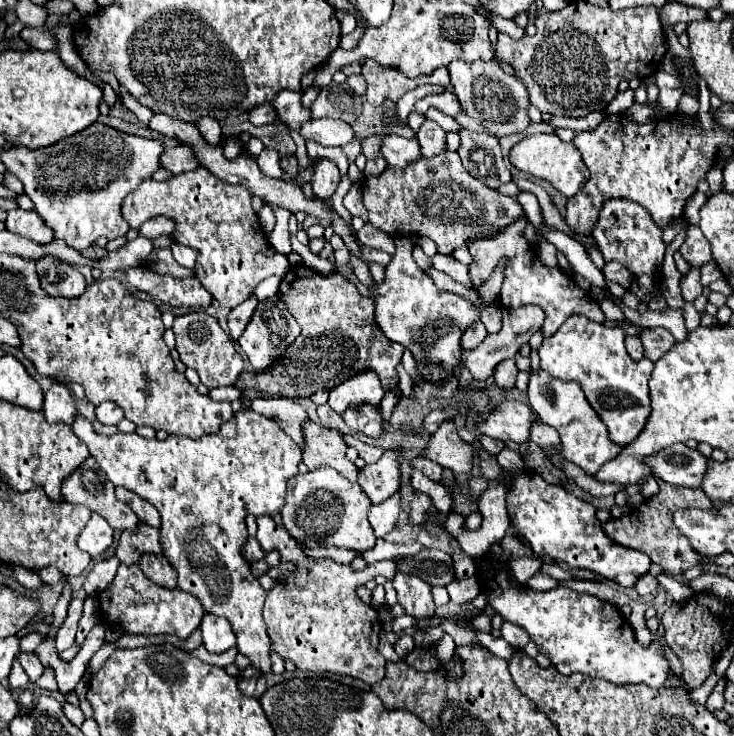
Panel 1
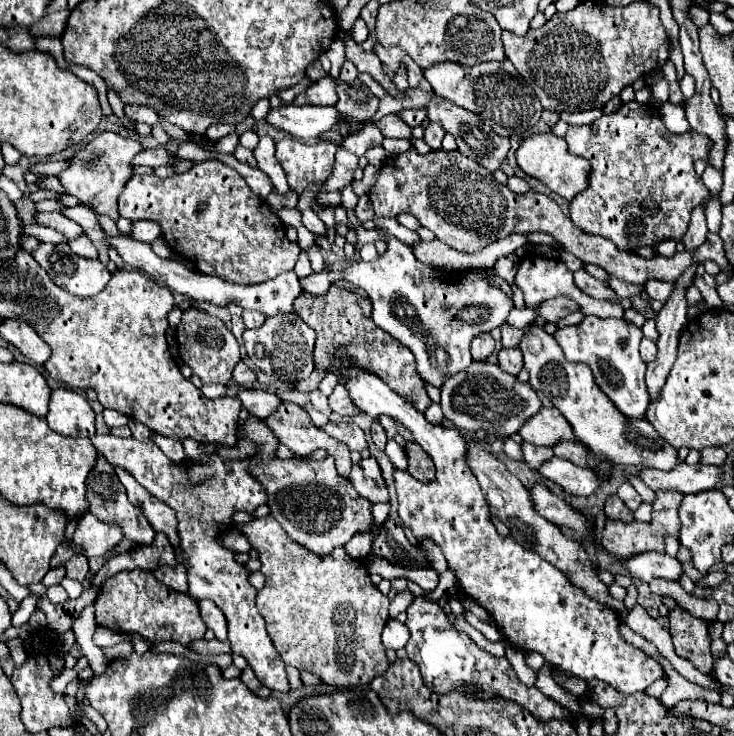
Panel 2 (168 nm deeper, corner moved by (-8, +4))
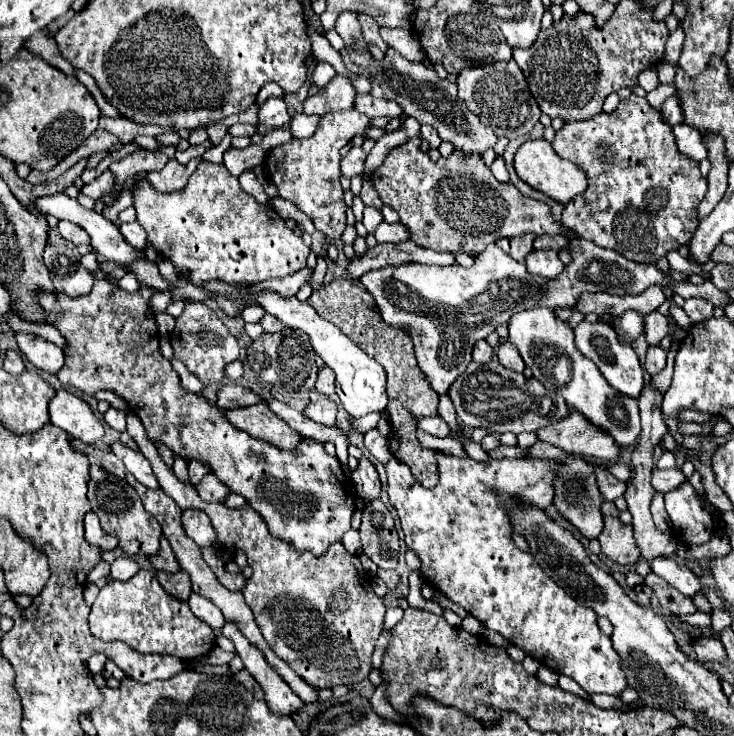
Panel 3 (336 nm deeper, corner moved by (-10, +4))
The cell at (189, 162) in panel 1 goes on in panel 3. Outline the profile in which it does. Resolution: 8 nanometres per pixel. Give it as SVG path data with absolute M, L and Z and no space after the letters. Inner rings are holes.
M136 150L132 154L128 154L126 158L114 162L110 166L110 170L114 172L116 176L116 190L122 188L124 180L142 172L142 170L148 170L148 172L154 172L154 170L162 170L164 164L168 162L168 156L162 154L162 152L156 152L156 150Z

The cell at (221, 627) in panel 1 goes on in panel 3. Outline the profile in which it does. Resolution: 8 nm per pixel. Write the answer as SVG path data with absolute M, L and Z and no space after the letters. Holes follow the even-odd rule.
M192 592L192 596L188 598L188 606L190 606L190 610L200 618L200 620L204 620L210 628L214 628L214 630L222 630L222 626L226 624L226 620L224 620L224 616L222 616L222 612L218 610L218 606L214 606L208 598L204 598L204 596L200 596L200 594L194 594Z

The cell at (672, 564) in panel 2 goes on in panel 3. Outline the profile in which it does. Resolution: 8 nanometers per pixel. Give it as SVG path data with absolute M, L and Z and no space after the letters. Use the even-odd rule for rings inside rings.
M656 558L652 560L652 572L664 578L668 584L672 584L676 590L680 590L684 596L692 596L702 590L698 578L692 574L692 570L678 562L676 558Z

